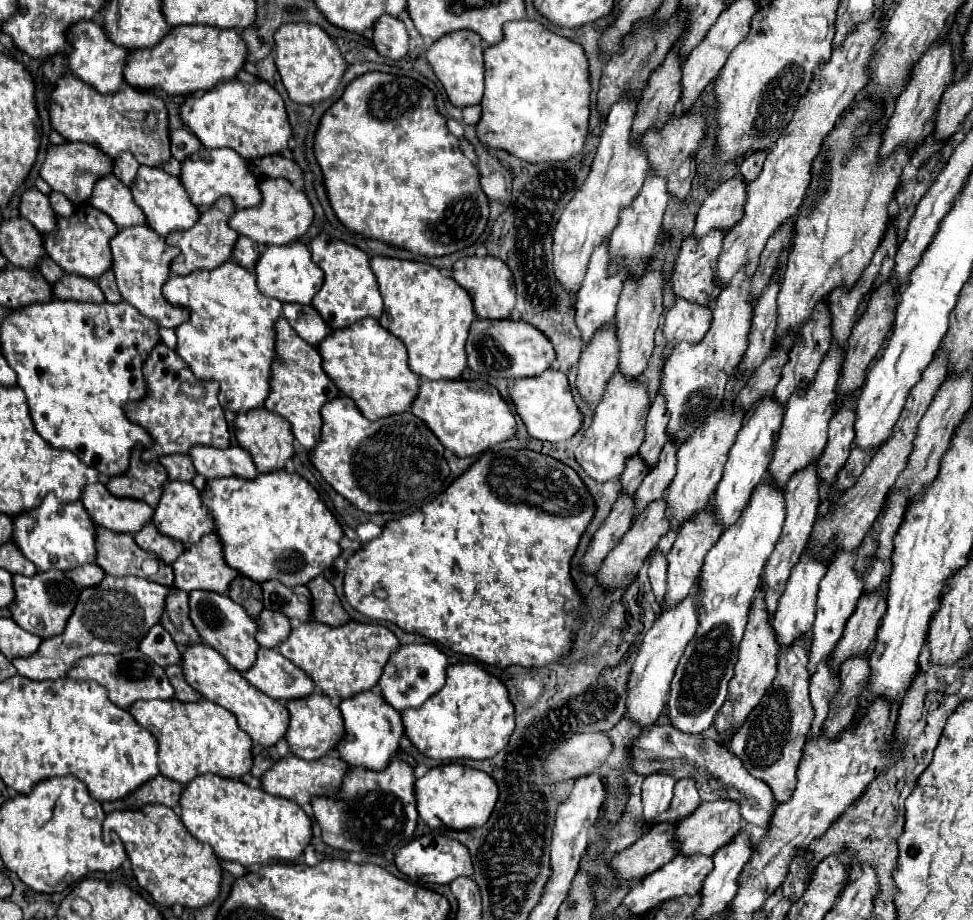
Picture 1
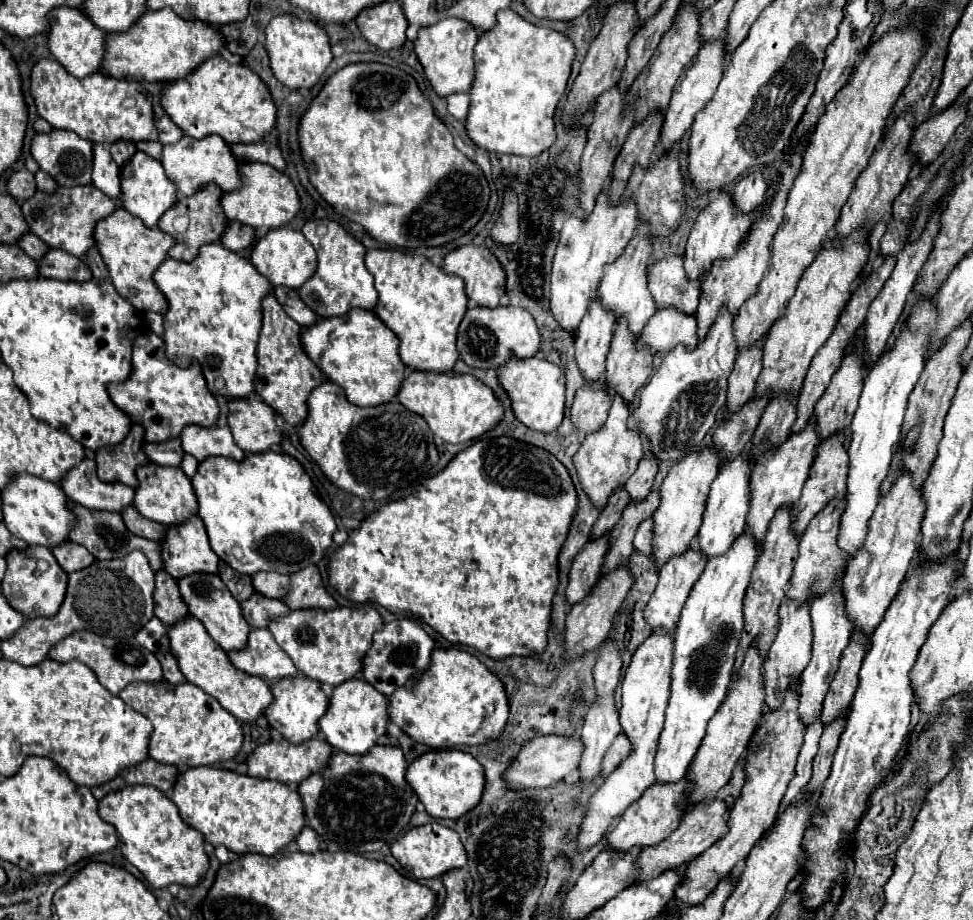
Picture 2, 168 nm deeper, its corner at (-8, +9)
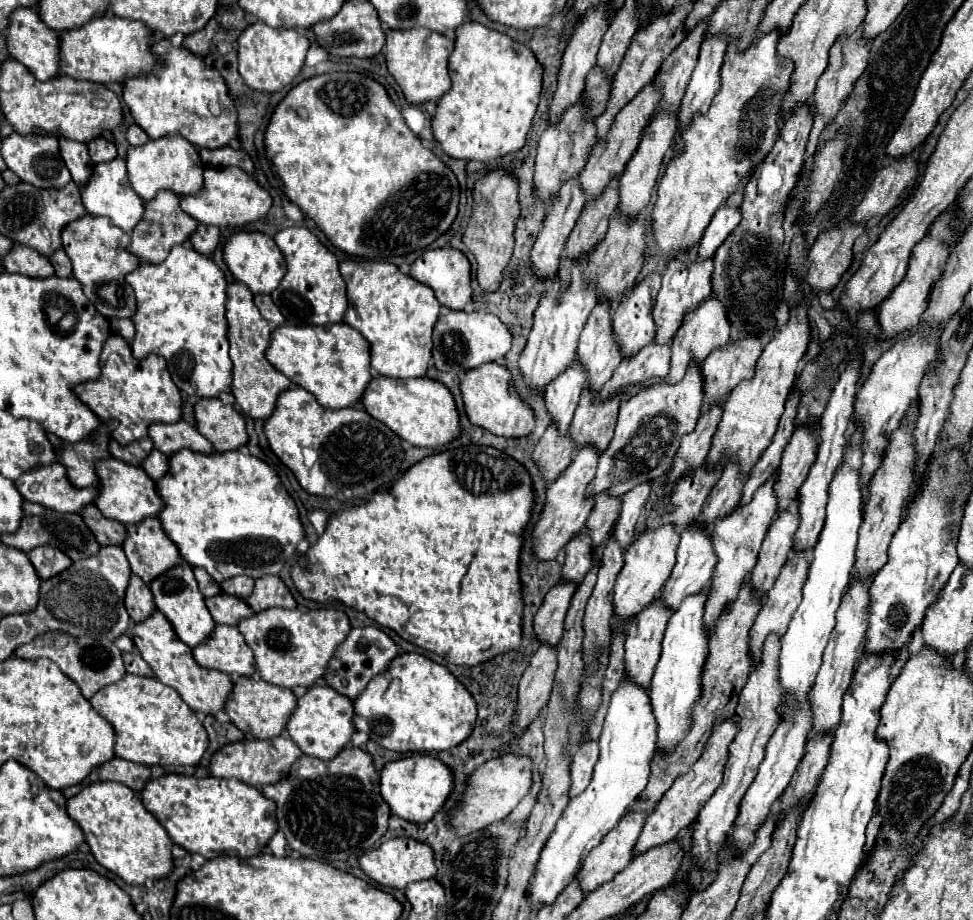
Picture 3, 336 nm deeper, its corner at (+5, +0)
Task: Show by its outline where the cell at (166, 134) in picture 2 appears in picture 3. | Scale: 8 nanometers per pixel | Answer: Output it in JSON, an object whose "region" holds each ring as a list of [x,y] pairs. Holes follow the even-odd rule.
{"region":[[[134,124],[134,126],[130,126],[128,132],[126,132],[126,140],[128,140],[132,146],[144,146],[150,138],[148,138],[148,134],[146,134],[138,124]]]}

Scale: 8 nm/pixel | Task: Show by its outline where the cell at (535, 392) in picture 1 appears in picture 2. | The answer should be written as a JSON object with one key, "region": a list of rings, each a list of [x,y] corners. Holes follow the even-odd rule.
{"region":[[[511,357],[509,361],[505,361],[505,365],[497,367],[497,379],[511,399],[511,409],[515,417],[525,427],[541,433],[551,433],[561,425],[565,409],[565,375],[557,365],[541,357]]]}

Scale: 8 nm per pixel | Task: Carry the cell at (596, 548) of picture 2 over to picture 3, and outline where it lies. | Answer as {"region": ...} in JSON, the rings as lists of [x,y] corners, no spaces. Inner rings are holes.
{"region":[[[560,580],[544,598],[538,614],[534,616],[534,630],[540,640],[548,644],[558,644],[564,632],[564,618],[570,600],[576,592],[576,584],[570,580]]]}

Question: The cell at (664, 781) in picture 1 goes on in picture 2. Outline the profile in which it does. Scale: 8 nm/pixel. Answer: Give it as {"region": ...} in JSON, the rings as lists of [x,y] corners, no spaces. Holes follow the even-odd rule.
{"region":[[[745,531],[725,555],[707,561],[703,575],[689,593],[681,609],[681,619],[675,631],[675,651],[671,669],[671,695],[665,711],[665,727],[661,731],[655,775],[661,783],[675,783],[685,777],[691,759],[695,757],[709,719],[723,703],[731,669],[735,663],[735,649],[743,633],[743,597],[751,579],[751,571],[759,559],[759,547],[749,531]]]}

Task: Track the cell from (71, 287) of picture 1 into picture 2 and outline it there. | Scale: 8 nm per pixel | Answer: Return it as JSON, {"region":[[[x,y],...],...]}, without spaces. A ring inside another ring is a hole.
{"region":[[[49,249],[43,259],[37,261],[39,275],[61,281],[89,281],[93,275],[83,259],[73,257],[59,249]]]}

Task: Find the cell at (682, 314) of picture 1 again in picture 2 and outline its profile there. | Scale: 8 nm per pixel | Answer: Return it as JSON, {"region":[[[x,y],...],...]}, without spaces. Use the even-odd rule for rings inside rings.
{"region":[[[669,307],[651,317],[649,325],[645,325],[641,333],[637,349],[649,347],[655,353],[669,353],[679,343],[683,343],[687,349],[697,347],[697,321],[693,315],[685,315]]]}

